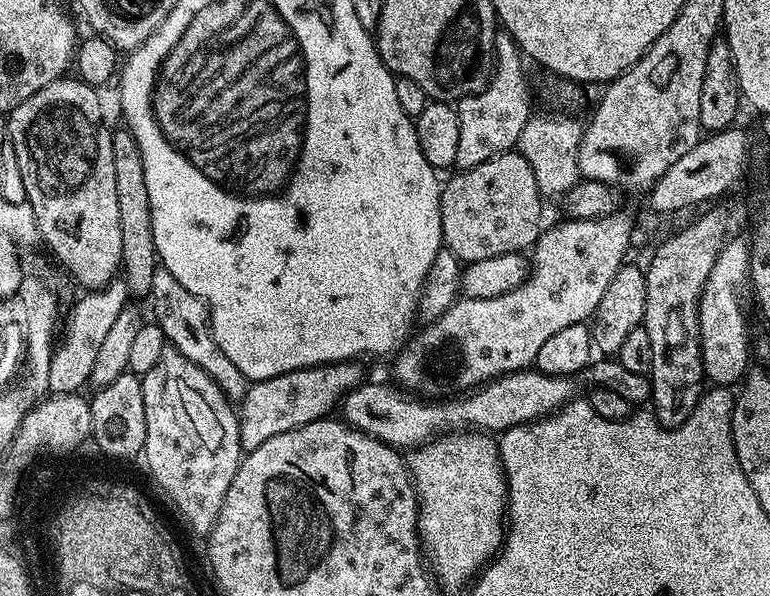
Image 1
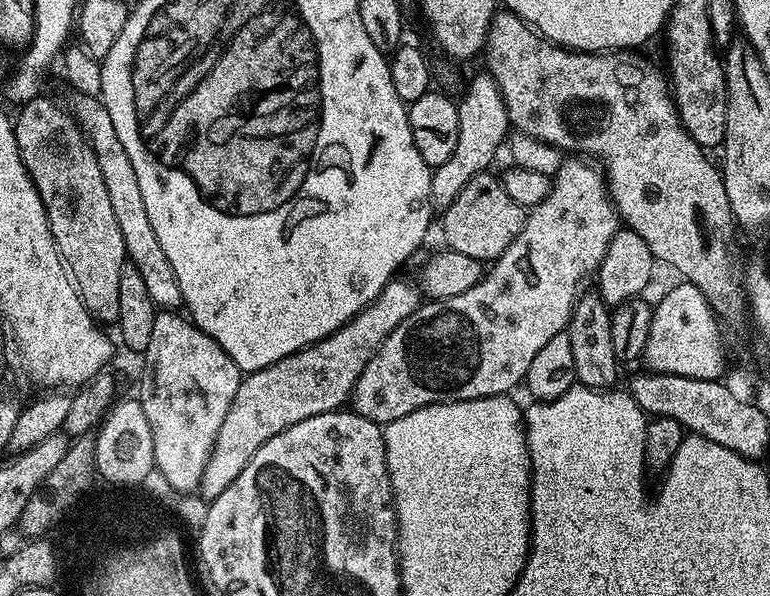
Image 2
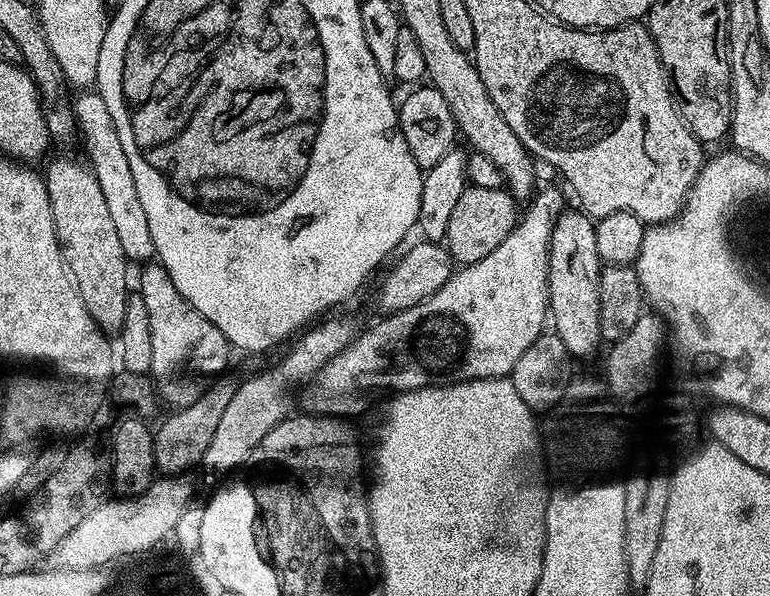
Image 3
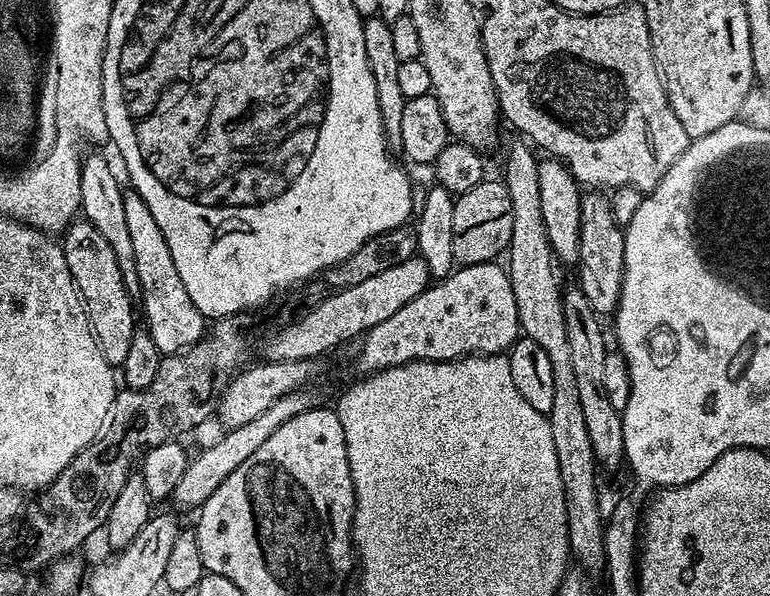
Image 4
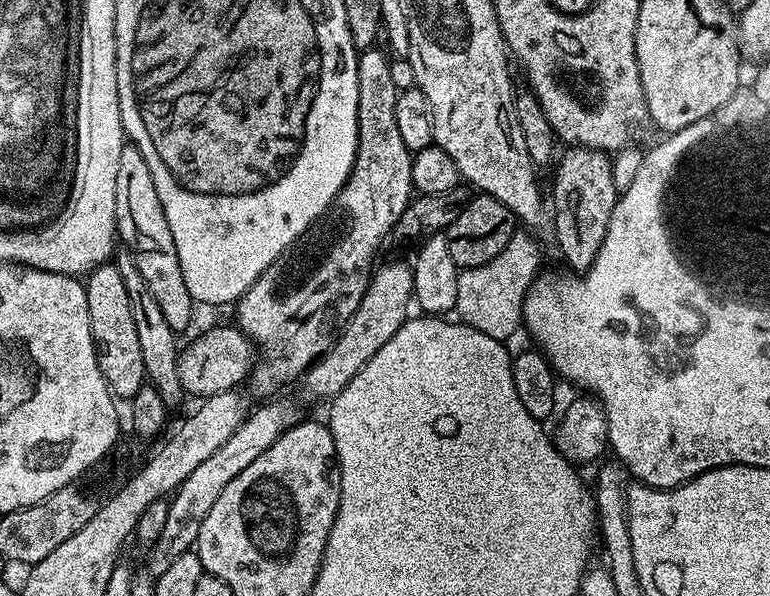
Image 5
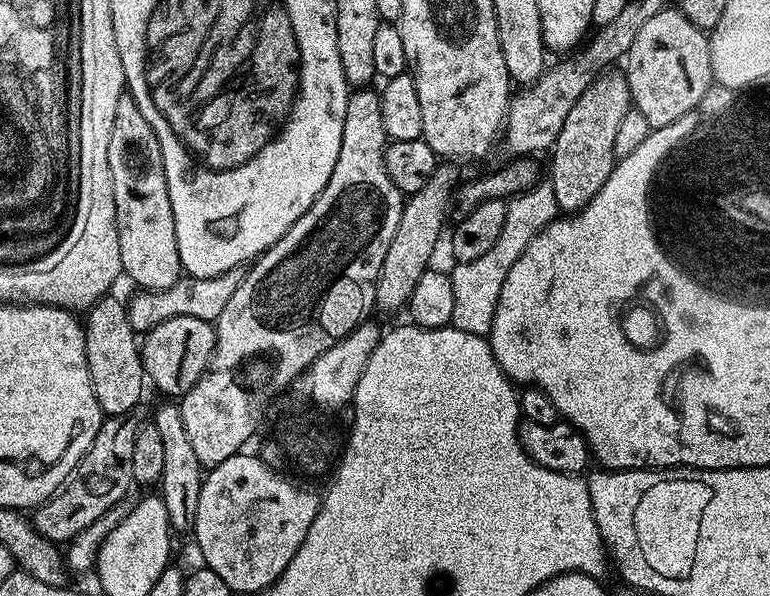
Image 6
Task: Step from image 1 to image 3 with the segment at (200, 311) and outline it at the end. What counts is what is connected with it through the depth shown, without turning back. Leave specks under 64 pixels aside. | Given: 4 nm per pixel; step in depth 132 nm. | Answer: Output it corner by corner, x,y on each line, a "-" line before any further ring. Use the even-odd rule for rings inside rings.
95,90
81,91
75,97
76,126
79,139
84,140
84,150
88,154
86,162
91,168
94,178
98,178
98,187
106,198
106,207
110,218
114,221
114,231
118,234
118,243
122,245
122,254
130,262
148,262
155,257
154,237
150,235
150,221
146,218
146,210
142,210
142,201
138,198
138,186
134,186
134,174
130,171
130,162
126,162
126,150
122,150
122,141
118,139
118,130
114,130
114,118
110,118
110,110
106,110
106,102

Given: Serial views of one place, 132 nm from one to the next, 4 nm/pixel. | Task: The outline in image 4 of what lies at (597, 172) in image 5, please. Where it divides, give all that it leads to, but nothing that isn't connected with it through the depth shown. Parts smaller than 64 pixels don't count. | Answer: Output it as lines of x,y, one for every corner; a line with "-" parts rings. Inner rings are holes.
588,190
580,197
582,222
580,223
580,280
578,287
586,294
590,306
601,317
611,317
620,300
624,281
624,228
614,222
610,214
608,196
600,190

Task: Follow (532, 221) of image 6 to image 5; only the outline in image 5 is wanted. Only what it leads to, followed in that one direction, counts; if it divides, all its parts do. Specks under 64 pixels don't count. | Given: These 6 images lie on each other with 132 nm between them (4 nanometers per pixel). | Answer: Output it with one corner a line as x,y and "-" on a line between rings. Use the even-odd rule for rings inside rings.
517,234
506,242
502,254
498,254
488,264
465,268
458,278
458,298
454,309
455,315
474,330
490,334
490,338
501,342
521,331
524,319
524,299
535,282
540,265
541,245
531,234

